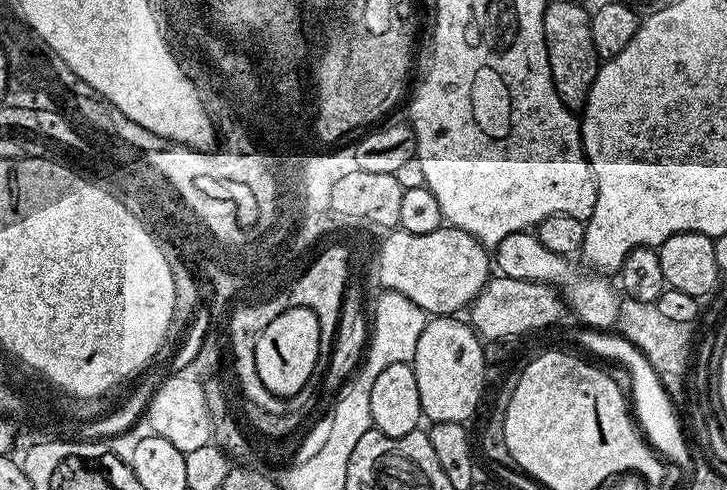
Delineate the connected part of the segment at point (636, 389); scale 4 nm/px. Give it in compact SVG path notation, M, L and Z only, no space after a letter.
M589 328L578 330L580 331L575 334L574 338L580 345L602 358L620 362L631 373L632 392L630 388L630 398L634 412L638 422L646 422L645 426L648 426L648 429L643 433L653 449L665 457L666 460L668 458L671 465L676 468L686 466L688 461L693 459L693 453L686 444L682 426L664 388L665 383L663 379L655 374L649 360L630 341L617 333Z

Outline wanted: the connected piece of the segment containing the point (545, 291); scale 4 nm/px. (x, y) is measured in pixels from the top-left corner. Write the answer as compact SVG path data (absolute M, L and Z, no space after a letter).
M493 275L484 289L470 305L470 323L484 340L507 341L508 336L524 336L539 328L548 328L560 320L560 311L566 305L557 289L551 284L522 282L518 278Z

